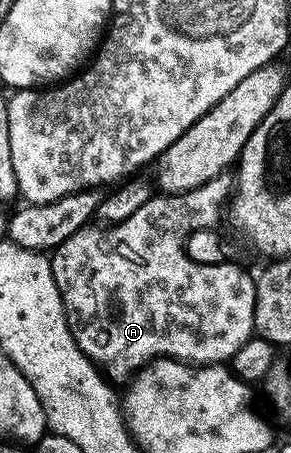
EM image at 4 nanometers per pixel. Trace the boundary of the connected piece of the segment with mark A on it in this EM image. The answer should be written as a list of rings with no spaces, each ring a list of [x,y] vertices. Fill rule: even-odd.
[[[224,173],[213,177],[213,181],[205,181],[192,191],[186,191],[180,195],[156,194],[148,203],[141,205],[133,217],[129,217],[120,223],[110,225],[88,225],[73,237],[65,240],[61,246],[55,248],[50,256],[53,277],[56,279],[57,289],[64,301],[64,308],[67,311],[69,329],[76,339],[77,345],[91,359],[92,363],[105,369],[108,380],[115,379],[130,380],[140,369],[148,363],[154,363],[156,359],[181,359],[185,363],[192,365],[223,365],[233,358],[237,349],[245,345],[255,335],[255,279],[252,276],[243,275],[239,267],[227,267],[228,265],[212,265],[210,262],[198,263],[195,259],[187,256],[187,251],[183,246],[187,243],[187,235],[194,231],[203,231],[206,227],[211,227],[219,219],[219,214],[224,214],[229,200],[233,194],[233,179],[230,174]]]

